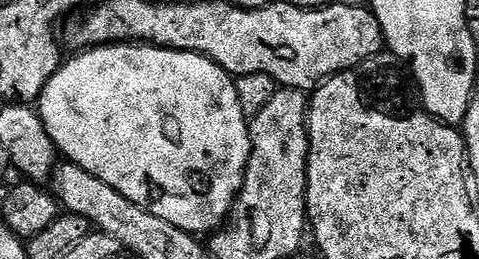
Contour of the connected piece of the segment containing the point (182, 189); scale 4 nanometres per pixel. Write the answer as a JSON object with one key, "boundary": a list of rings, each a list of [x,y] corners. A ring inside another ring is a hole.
{"boundary":[[[115,43],[91,47],[74,55],[71,61],[69,58],[44,87],[36,108],[48,135],[54,140],[55,149],[69,164],[79,165],[84,171],[104,179],[108,187],[116,187],[124,199],[132,199],[132,203],[144,207],[156,215],[156,219],[164,219],[164,223],[172,223],[172,227],[180,227],[180,231],[185,233],[210,235],[226,224],[234,200],[242,189],[246,164],[250,158],[250,121],[244,111],[240,111],[240,99],[236,99],[234,83],[235,78],[231,74],[225,73],[215,61],[201,57],[199,53],[186,53],[182,49],[168,49],[145,43]]]}

